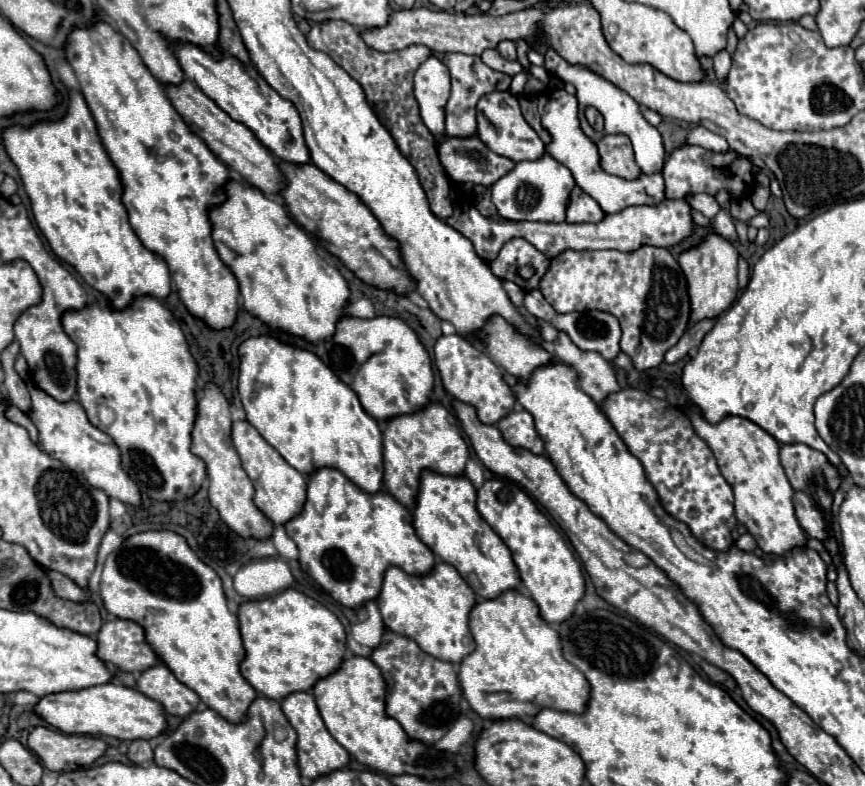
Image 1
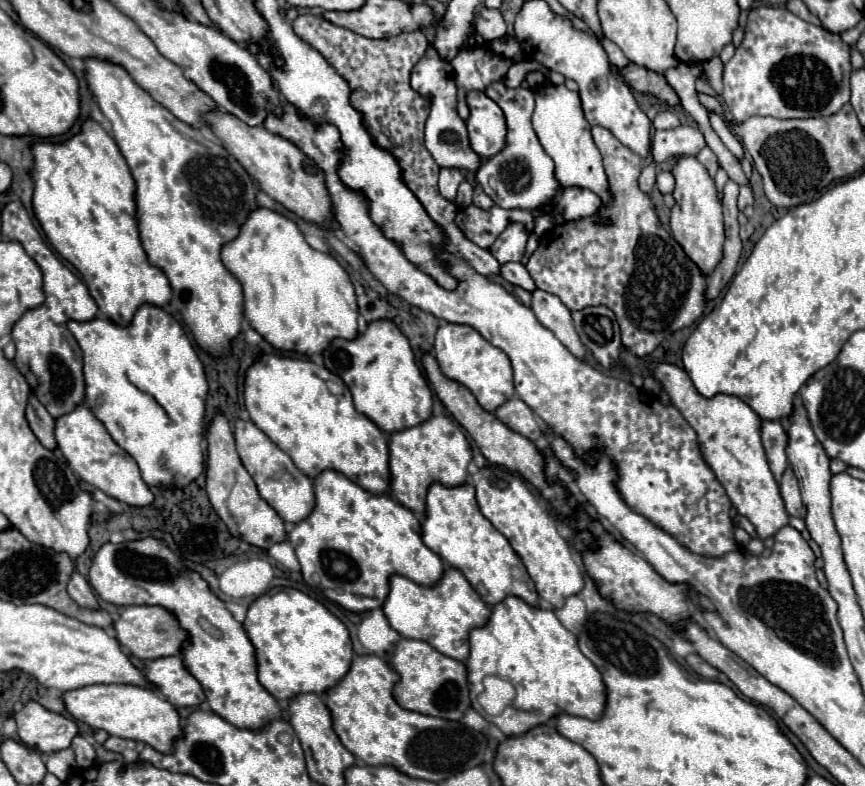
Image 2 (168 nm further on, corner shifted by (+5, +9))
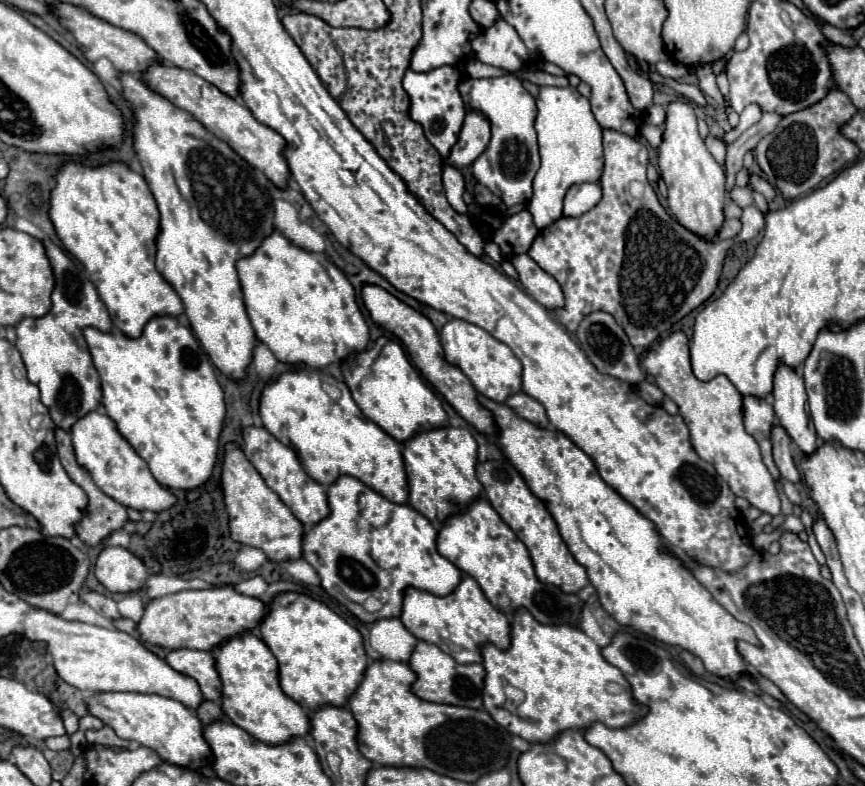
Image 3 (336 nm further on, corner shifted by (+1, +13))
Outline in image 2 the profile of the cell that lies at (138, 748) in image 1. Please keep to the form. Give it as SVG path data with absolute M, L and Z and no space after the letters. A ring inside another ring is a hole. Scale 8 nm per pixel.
M110 737L106 743L104 743L104 747L106 749L110 749L110 751L116 751L116 753L122 753L124 749L136 749L136 741L132 741L132 739L122 739L122 737Z

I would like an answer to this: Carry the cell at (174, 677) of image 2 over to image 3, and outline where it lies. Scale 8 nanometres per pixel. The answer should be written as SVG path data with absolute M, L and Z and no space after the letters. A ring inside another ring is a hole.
M176 649L170 651L166 661L176 671L194 677L208 701L220 701L222 683L216 671L216 657L212 651L196 651L196 649Z

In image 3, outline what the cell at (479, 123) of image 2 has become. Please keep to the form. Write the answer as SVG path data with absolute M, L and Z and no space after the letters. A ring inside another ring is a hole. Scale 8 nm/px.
M466 113L458 141L450 149L446 163L456 169L472 165L472 161L486 149L488 137L490 137L488 121L484 121L484 117L480 117L480 113Z

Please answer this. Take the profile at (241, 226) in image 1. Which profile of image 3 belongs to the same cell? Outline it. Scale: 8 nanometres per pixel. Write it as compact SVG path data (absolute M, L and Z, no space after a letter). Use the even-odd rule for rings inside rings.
M274 231L254 255L238 261L238 275L256 337L278 361L326 369L366 349L370 333L356 305L354 287L324 253L304 251Z

